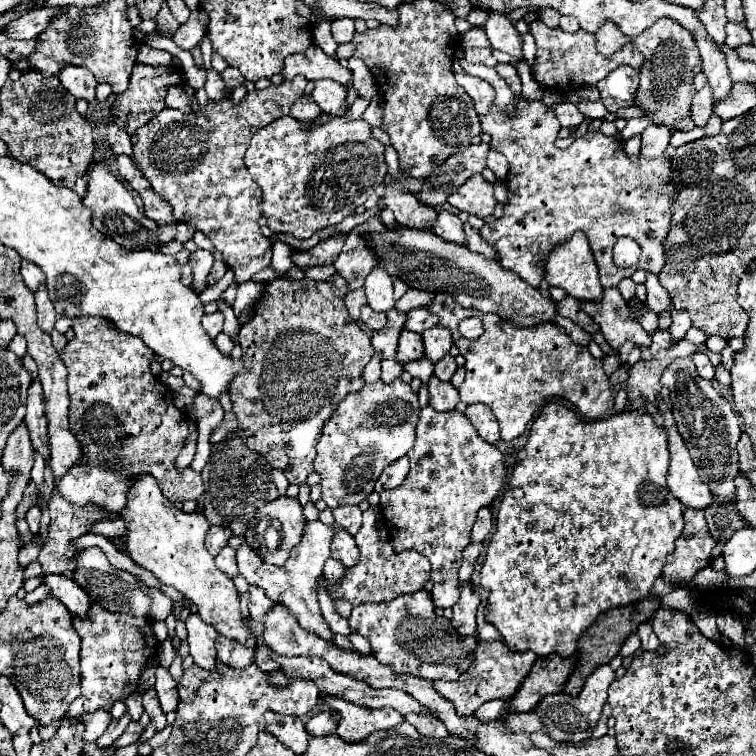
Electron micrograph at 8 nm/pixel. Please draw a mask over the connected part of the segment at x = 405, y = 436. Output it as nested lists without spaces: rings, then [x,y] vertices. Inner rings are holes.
[[[395,379],[389,385],[377,381],[361,387],[357,393],[349,393],[323,425],[313,463],[315,471],[321,475],[321,499],[327,507],[335,509],[339,505],[357,505],[367,499],[383,467],[411,451],[415,443],[417,419],[417,393],[413,393],[401,379]]]

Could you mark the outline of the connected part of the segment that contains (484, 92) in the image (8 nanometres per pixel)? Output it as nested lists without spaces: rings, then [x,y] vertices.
[[[459,73],[455,75],[457,83],[467,91],[467,95],[473,99],[473,105],[475,105],[475,111],[479,117],[485,117],[493,105],[493,99],[495,99],[495,91],[489,83],[485,83],[483,79],[477,79],[477,77],[471,77],[467,73]]]

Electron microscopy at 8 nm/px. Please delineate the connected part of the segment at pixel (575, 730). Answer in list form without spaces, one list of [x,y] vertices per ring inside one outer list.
[[[601,665],[597,667],[589,679],[585,679],[585,685],[583,689],[579,691],[579,695],[571,697],[571,695],[565,695],[565,693],[557,693],[557,695],[547,695],[533,711],[541,717],[541,721],[547,721],[549,723],[545,725],[547,727],[547,735],[555,741],[583,741],[583,739],[589,739],[591,737],[591,731],[601,715],[601,709],[607,701],[607,687],[611,685],[611,681],[615,679],[615,673],[609,665]]]

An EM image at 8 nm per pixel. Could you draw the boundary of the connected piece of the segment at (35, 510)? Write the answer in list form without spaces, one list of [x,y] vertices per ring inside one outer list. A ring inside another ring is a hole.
[[[33,505],[29,511],[27,511],[27,523],[29,523],[29,531],[33,533],[33,535],[37,535],[37,531],[39,531],[39,517],[41,517],[41,509],[39,509],[39,505]]]

